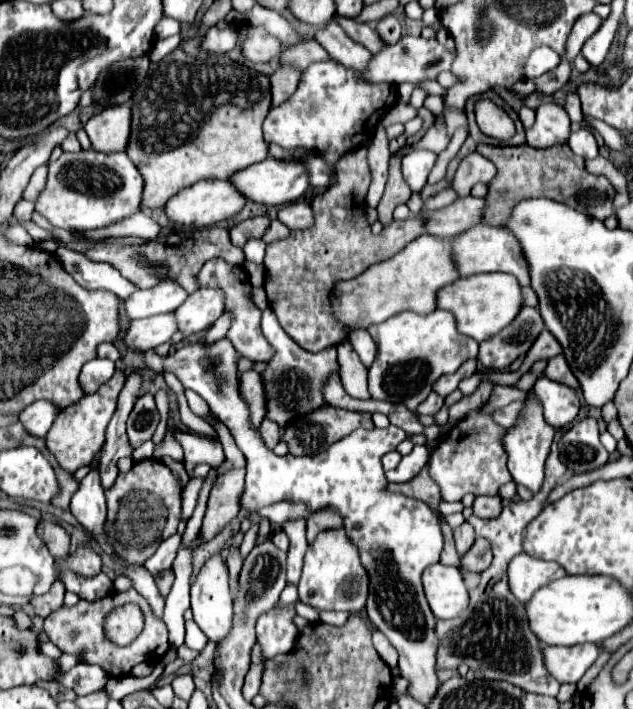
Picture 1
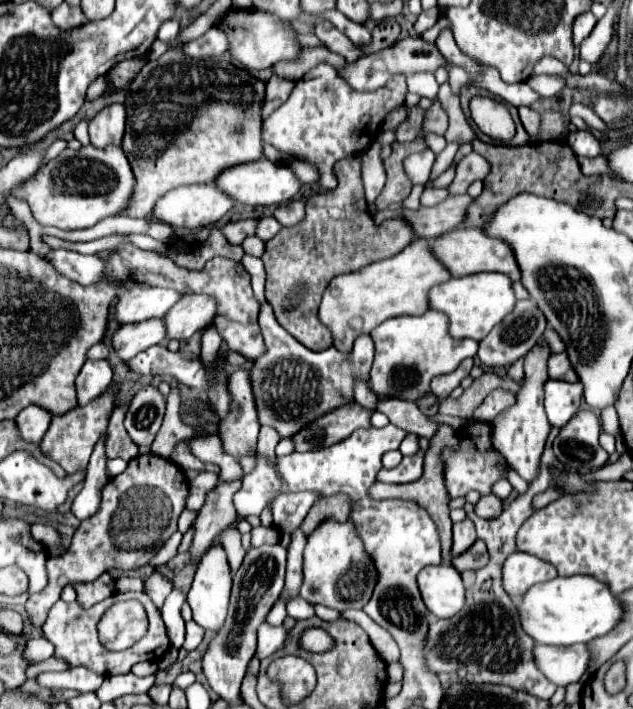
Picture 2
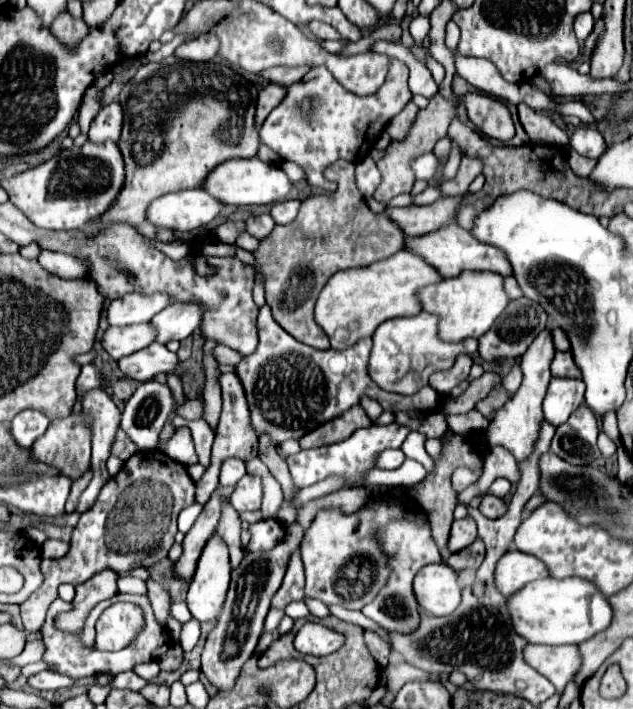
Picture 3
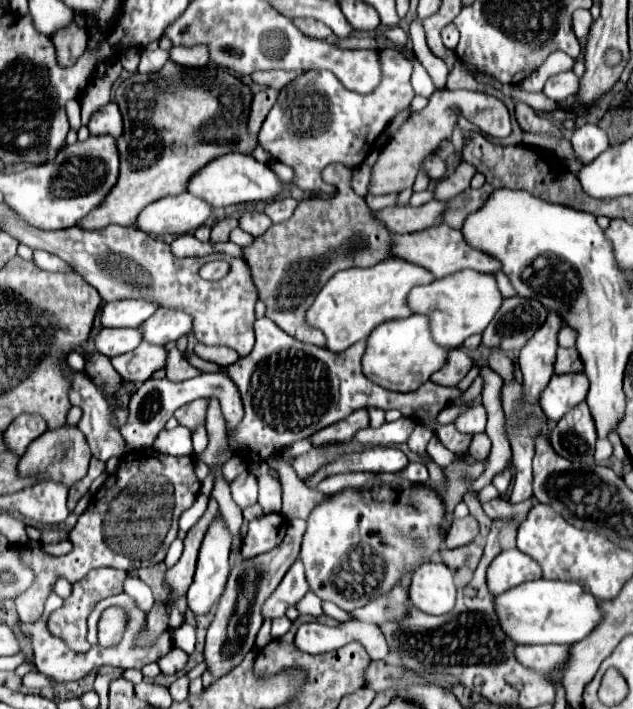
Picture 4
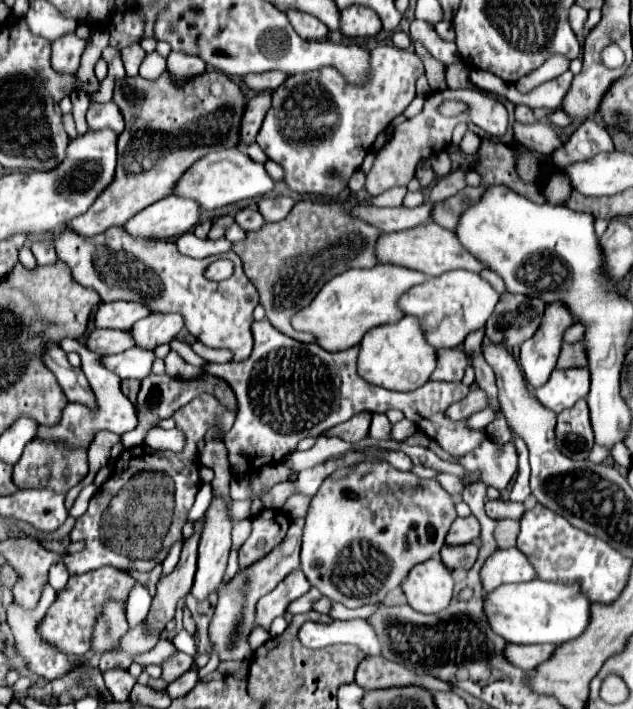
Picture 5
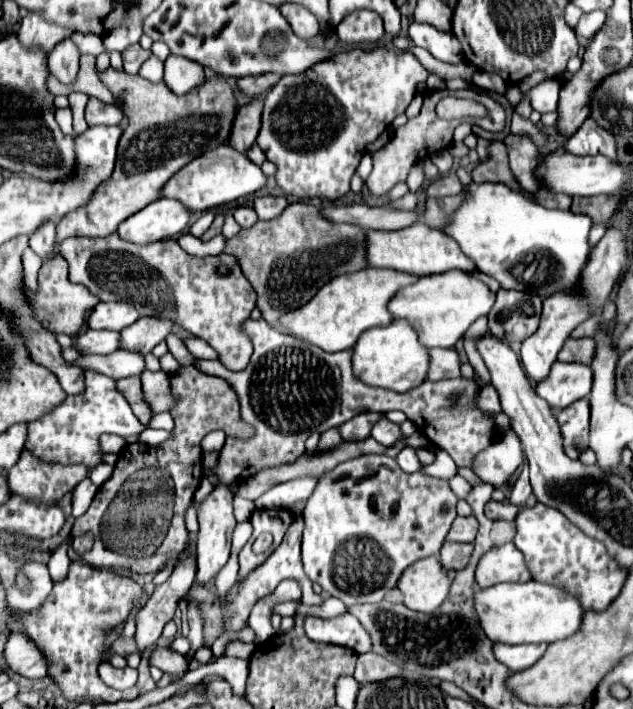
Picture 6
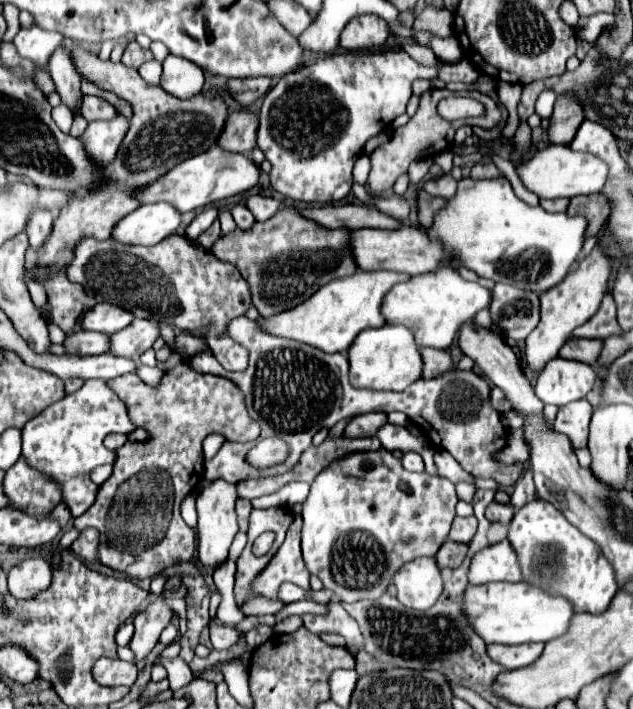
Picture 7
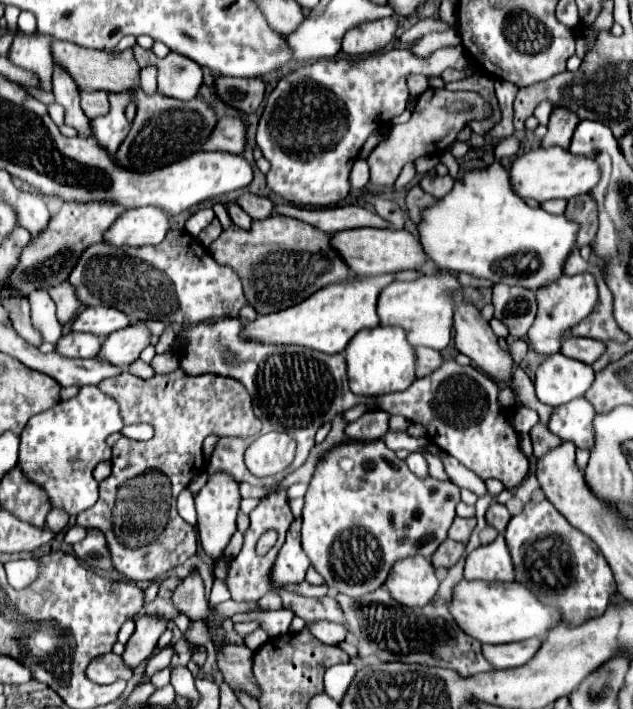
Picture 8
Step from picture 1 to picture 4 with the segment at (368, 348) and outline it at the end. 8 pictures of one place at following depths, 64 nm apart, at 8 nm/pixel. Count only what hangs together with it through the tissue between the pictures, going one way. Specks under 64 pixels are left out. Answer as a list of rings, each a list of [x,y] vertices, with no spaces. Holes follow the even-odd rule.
[[[268,316],[258,318],[256,324],[254,324],[254,330],[256,330],[254,350],[248,356],[240,358],[236,364],[226,368],[228,376],[232,376],[234,384],[242,390],[242,402],[244,402],[246,414],[244,414],[240,428],[234,434],[234,440],[246,444],[246,448],[238,452],[246,462],[258,464],[258,462],[264,462],[270,456],[278,456],[292,442],[308,438],[314,432],[326,428],[328,424],[334,424],[334,422],[346,418],[348,414],[352,414],[354,410],[366,408],[366,406],[378,406],[382,410],[400,410],[402,416],[412,418],[414,422],[428,426],[428,424],[434,422],[436,414],[442,408],[446,408],[456,396],[460,396],[458,388],[440,388],[438,384],[430,384],[430,382],[422,384],[416,392],[410,392],[410,394],[400,394],[400,392],[394,394],[394,392],[374,384],[362,372],[362,356],[366,352],[366,340],[360,340],[354,346],[350,346],[348,350],[334,356],[332,374],[336,378],[330,378],[330,350],[328,348],[318,348],[318,346],[298,342],[296,338],[292,338],[284,330],[280,330]]]

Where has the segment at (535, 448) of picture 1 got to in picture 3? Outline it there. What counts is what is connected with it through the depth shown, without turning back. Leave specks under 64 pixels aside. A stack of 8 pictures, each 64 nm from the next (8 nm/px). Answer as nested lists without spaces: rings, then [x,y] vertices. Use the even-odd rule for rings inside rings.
[[[546,328],[544,332],[540,332],[540,336],[536,336],[534,344],[530,344],[528,352],[520,358],[520,368],[524,372],[522,386],[518,388],[514,398],[494,414],[494,418],[490,420],[490,426],[486,430],[488,444],[506,448],[516,458],[516,462],[524,462],[526,458],[530,458],[530,454],[534,452],[536,440],[540,436],[540,428],[542,428],[542,422],[544,422],[542,402],[544,402],[544,396],[546,396],[548,382],[552,378],[550,376],[552,356],[554,356],[554,344],[552,344],[552,336],[550,336],[550,328]]]

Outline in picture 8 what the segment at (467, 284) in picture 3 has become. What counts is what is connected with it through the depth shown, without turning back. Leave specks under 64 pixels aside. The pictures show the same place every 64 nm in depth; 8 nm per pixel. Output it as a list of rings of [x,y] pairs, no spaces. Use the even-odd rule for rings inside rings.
[[[436,272],[436,274],[422,274],[416,280],[408,282],[392,282],[390,286],[380,292],[378,300],[378,316],[382,326],[400,326],[408,332],[408,342],[418,348],[418,346],[428,346],[436,350],[444,350],[450,344],[452,328],[454,328],[454,296],[460,292],[462,302],[466,304],[480,304],[484,300],[484,294],[474,288],[474,286],[462,286],[452,272]]]

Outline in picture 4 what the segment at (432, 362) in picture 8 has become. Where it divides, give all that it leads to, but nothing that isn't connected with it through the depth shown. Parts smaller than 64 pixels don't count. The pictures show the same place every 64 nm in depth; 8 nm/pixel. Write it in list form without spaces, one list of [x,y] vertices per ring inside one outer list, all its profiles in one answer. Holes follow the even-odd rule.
[[[456,348],[448,354],[448,364],[440,372],[436,372],[430,380],[438,386],[456,386],[472,366],[474,362],[468,356],[468,352],[462,348]]]

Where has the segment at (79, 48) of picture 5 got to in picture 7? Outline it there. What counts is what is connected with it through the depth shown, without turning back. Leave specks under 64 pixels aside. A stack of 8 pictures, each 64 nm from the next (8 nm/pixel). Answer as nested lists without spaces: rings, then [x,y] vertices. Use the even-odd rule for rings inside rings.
[[[56,48],[48,60],[46,68],[56,84],[56,92],[62,96],[62,102],[74,110],[74,104],[82,96],[80,92],[80,74],[76,70],[72,52],[66,48]]]

